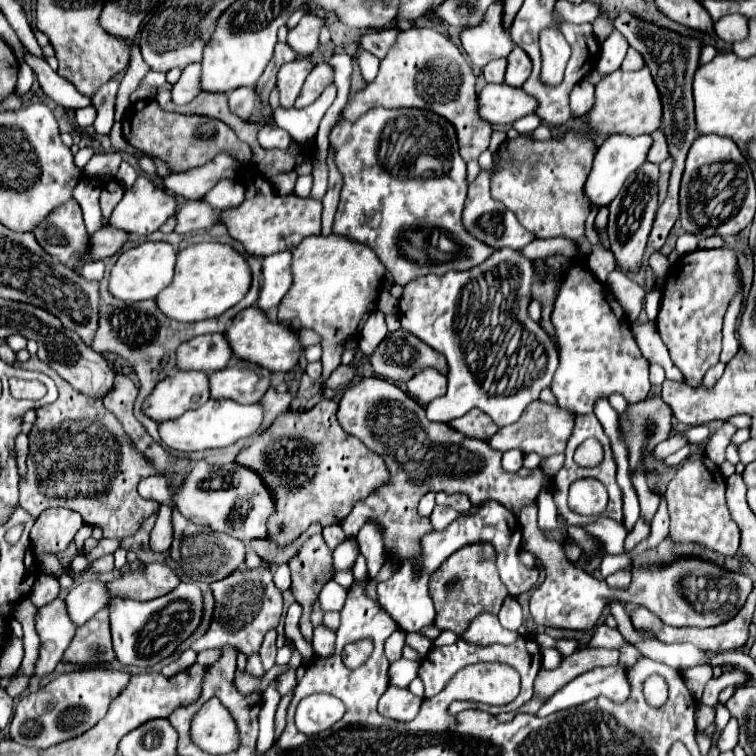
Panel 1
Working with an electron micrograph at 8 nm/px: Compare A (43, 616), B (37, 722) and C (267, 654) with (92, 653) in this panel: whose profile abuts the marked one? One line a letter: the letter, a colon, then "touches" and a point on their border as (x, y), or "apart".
A: touches (69, 643)
B: touches (95, 666)
C: apart

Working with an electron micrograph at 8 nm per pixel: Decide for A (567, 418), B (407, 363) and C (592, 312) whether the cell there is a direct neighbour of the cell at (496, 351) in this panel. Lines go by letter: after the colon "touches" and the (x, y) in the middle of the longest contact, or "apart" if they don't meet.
A: touches (521, 414)
B: touches (429, 347)
C: touches (557, 362)

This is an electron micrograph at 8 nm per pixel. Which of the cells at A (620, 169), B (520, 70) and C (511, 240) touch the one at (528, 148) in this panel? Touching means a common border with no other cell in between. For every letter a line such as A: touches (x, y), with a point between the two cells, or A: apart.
A: touches (586, 179)
B: apart
C: touches (510, 210)

